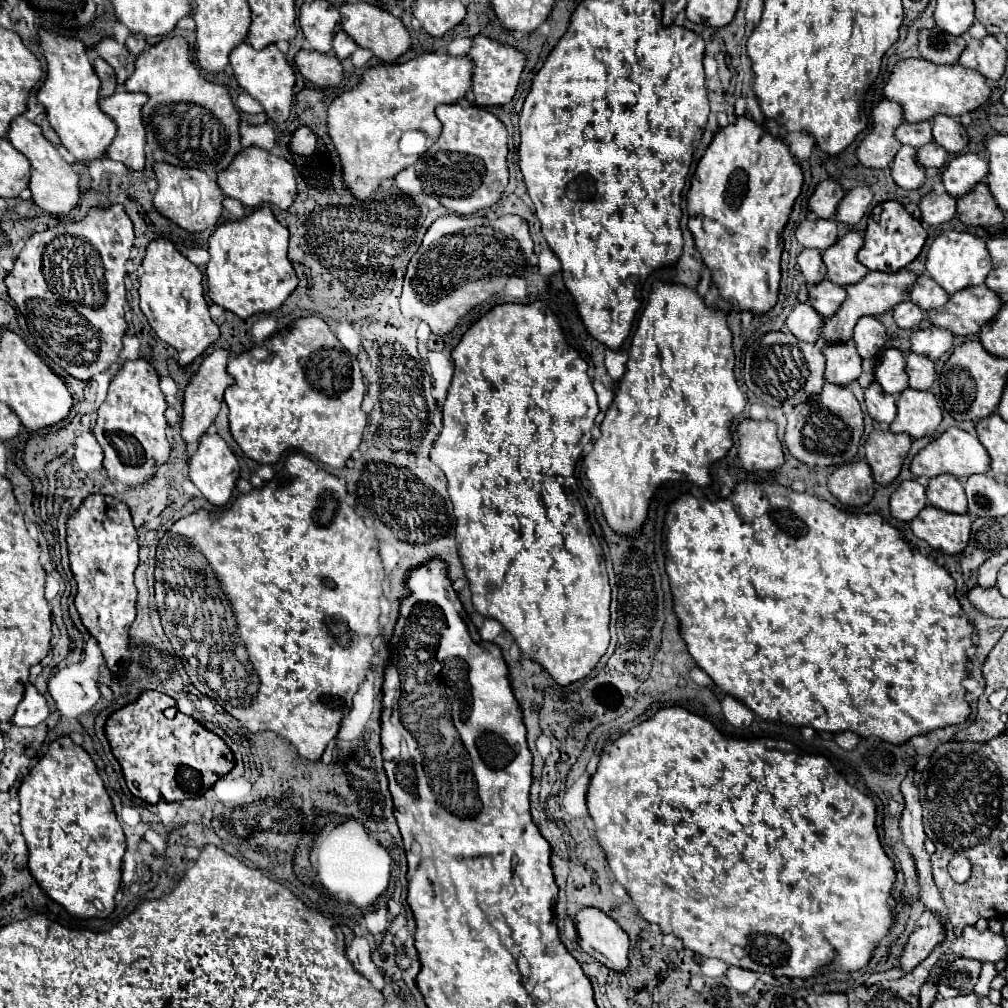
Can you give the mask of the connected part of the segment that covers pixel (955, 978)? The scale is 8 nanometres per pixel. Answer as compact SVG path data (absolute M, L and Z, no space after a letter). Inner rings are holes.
M958 957L954 959L948 969L942 973L942 979L938 983L938 993L942 997L958 997L972 993L978 977L980 977L982 963L974 959Z

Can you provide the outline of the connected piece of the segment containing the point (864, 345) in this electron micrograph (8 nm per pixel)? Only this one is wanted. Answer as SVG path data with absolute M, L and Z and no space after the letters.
M862 317L854 327L854 343L862 359L878 359L886 343L886 331L874 317Z

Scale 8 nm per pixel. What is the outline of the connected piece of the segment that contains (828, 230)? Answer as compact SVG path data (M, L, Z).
M804 219L796 229L796 239L806 249L824 251L838 241L838 223L834 219Z

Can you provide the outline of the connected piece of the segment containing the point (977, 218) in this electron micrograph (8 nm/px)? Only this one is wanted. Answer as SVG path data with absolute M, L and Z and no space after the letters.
M978 183L968 195L960 197L958 201L958 215L960 221L968 227L988 227L988 225L1000 225L1004 221L1004 213L990 195L990 189L986 183Z

